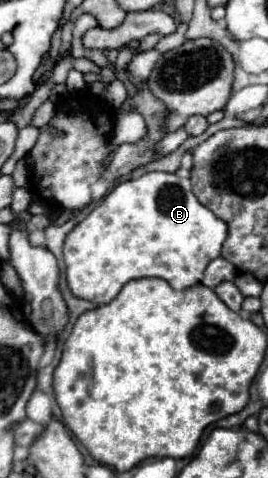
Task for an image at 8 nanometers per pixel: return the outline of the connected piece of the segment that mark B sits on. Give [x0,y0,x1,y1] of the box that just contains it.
[64,172,228,304]

